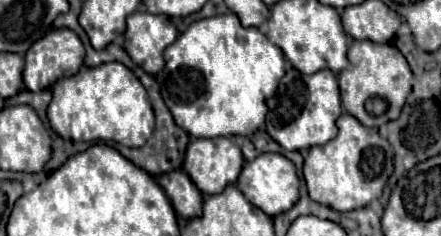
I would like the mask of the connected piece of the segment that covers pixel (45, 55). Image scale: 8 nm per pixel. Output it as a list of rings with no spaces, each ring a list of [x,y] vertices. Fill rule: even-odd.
[[[66,27],[52,29],[40,41],[36,41],[36,45],[32,45],[32,49],[28,49],[26,67],[24,67],[24,73],[22,73],[24,85],[30,91],[48,89],[60,77],[76,75],[78,69],[82,67],[82,61],[84,61],[84,45],[80,41],[80,37],[72,29],[66,29]]]

